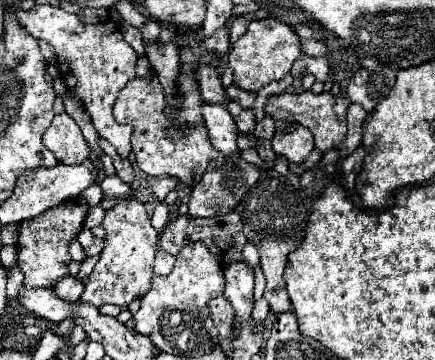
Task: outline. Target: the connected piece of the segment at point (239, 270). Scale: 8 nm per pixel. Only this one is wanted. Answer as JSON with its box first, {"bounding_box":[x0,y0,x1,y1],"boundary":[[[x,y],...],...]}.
{"bounding_box":[225,261,253,329],"boundary":[[[233,261],[225,267],[225,299],[237,311],[235,329],[251,317],[253,309],[253,269],[245,261]]]}

